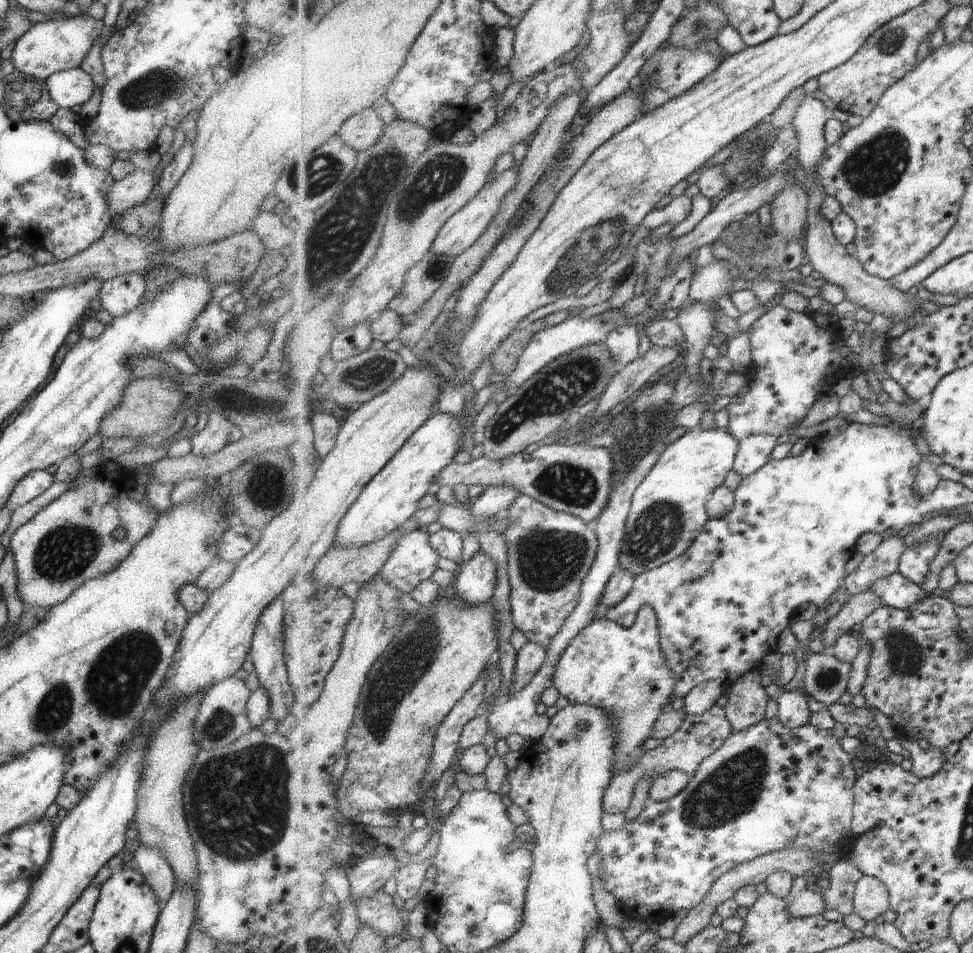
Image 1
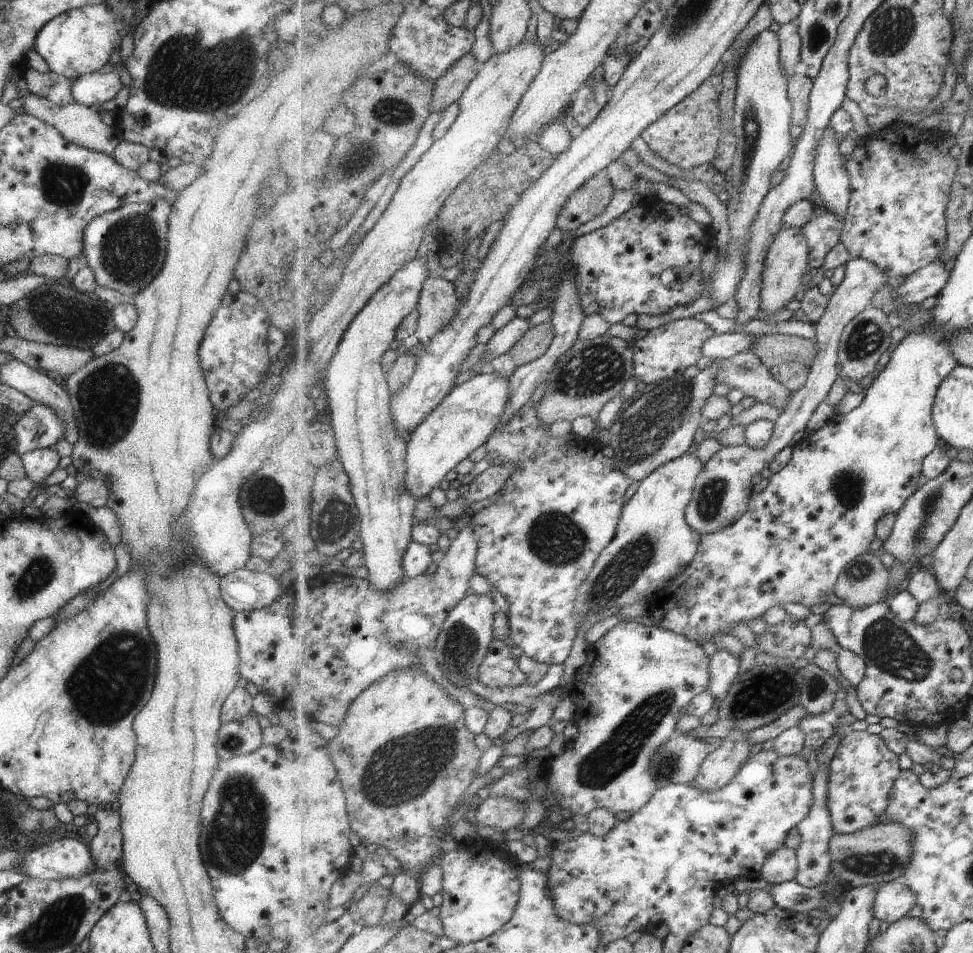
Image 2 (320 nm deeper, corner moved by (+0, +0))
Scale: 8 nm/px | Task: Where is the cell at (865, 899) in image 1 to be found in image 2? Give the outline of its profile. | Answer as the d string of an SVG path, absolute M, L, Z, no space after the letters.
M898 880L877 885L874 916L880 921L894 924L906 918L913 906L916 906L915 892L904 882Z

